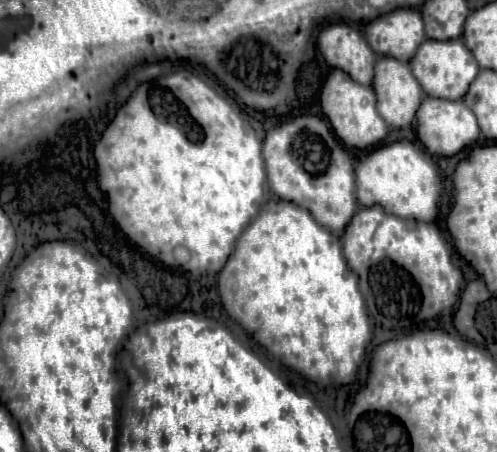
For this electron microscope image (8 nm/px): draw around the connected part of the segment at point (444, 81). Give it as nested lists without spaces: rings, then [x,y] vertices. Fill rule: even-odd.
[[[460,38],[444,40],[444,42],[424,40],[424,46],[420,46],[420,50],[416,50],[416,58],[412,58],[412,62],[408,62],[408,66],[412,68],[412,74],[416,76],[416,80],[420,82],[422,90],[428,96],[448,98],[448,100],[464,98],[472,78],[476,78],[476,74],[480,72],[480,68],[476,66],[476,58],[472,58],[472,52],[464,46],[464,42]]]

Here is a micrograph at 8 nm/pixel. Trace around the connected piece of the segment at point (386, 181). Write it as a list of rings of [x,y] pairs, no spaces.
[[[408,140],[380,145],[356,164],[356,198],[360,206],[380,204],[388,214],[432,222],[438,214],[440,182],[430,154]]]

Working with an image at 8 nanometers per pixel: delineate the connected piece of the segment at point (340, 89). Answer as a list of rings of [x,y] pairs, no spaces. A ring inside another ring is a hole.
[[[334,68],[328,72],[320,100],[322,100],[322,112],[328,116],[334,132],[346,146],[368,148],[378,144],[388,134],[388,126],[376,110],[374,90],[370,86],[360,86],[348,74],[344,74],[344,70]]]

